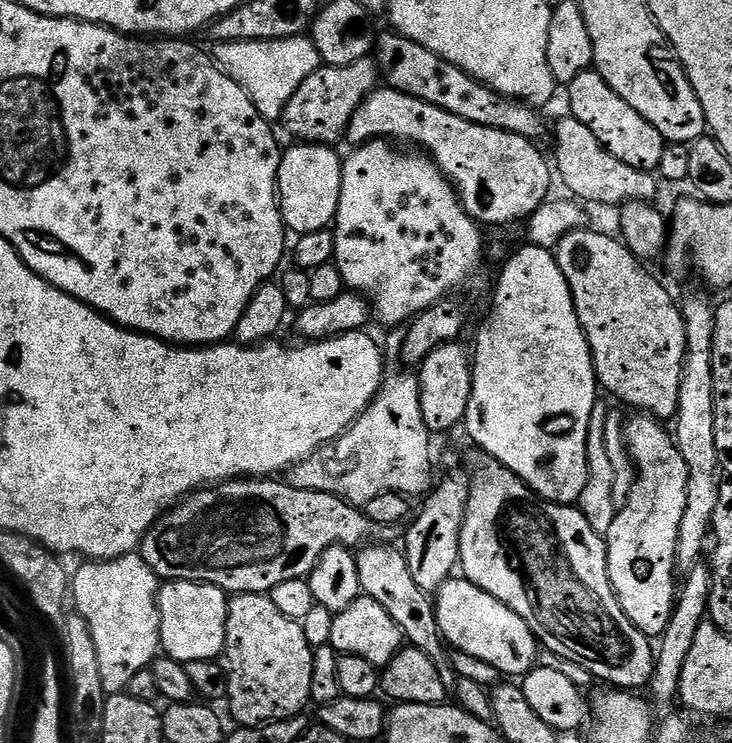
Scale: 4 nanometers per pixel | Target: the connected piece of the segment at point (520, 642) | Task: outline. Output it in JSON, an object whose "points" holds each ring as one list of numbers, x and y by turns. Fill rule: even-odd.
{"points":[[453,578,438,589,434,603,440,632,455,651,474,654,474,658,490,662,504,678,523,678,537,667,538,641,530,626,526,626,510,606,486,594,486,590,463,578]]}

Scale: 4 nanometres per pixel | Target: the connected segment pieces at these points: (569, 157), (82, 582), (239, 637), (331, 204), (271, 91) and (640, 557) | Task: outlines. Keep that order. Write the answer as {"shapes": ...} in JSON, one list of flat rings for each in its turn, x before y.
{"shapes":[[[564,114,556,124,554,168,559,183,561,180,573,192,569,193,585,205,623,206,632,200,655,201,657,177,651,172,634,170,634,166,626,166,626,162,618,162,618,158,614,158,614,154,610,154,610,150,606,150,606,146,602,146,594,134,590,134,590,126,582,126,582,122,570,114]],[[128,552,113,560,88,560,77,572,70,576,70,600,76,608,75,615,81,616,90,626,90,636,98,650,98,670,102,670,102,686,105,693,127,693,130,682,141,670,152,667,153,660,161,655,160,646,160,611,158,594,161,579,156,571,145,562,144,557,136,552]],[[262,592,233,595,228,601,222,667,228,675,227,699,232,700,235,723,255,726,301,715,312,699,313,651,306,642,303,623,281,614,271,595]],[[296,142,293,145,289,152,287,149,281,155,276,179,280,216,292,234,328,228,335,221,342,190,341,153,336,153,337,149,327,144]],[[307,35,281,40,255,40,254,42,234,42,221,44,215,49,214,59,231,80,238,82,242,90,254,102,254,110,263,120,276,122,283,117,284,107,294,93,314,70,322,66,316,43]],[[636,414,624,426,624,440,628,456,635,467,635,480,628,504,618,508,614,524,606,535,608,545,608,573,614,594,630,622,649,638,663,636,672,617,672,605,678,595,676,567,676,547,678,546,678,526,682,526,682,514,686,514,686,486,688,467,682,454,676,449,673,437,661,421,647,415]]]}

